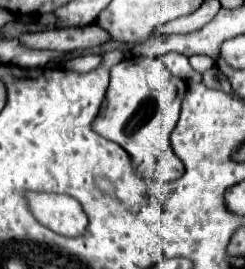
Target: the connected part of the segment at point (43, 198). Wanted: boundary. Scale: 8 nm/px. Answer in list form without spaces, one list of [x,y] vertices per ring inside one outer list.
[[[32,194],[26,196],[34,218],[46,228],[62,236],[82,236],[88,224],[88,218],[72,196],[58,194]]]

